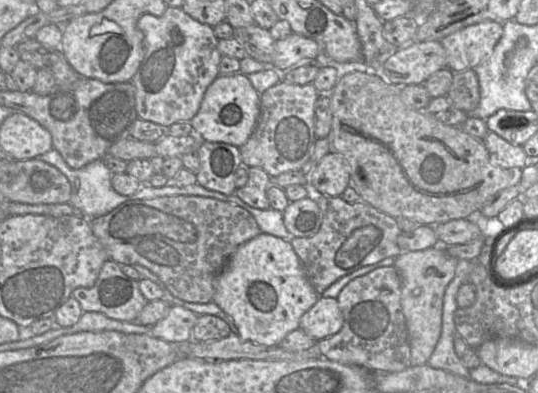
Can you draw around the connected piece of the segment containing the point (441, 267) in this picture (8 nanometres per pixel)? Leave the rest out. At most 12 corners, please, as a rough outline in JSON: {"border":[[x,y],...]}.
{"border":[[445,246],[401,252],[410,365],[427,364],[458,259]]}

